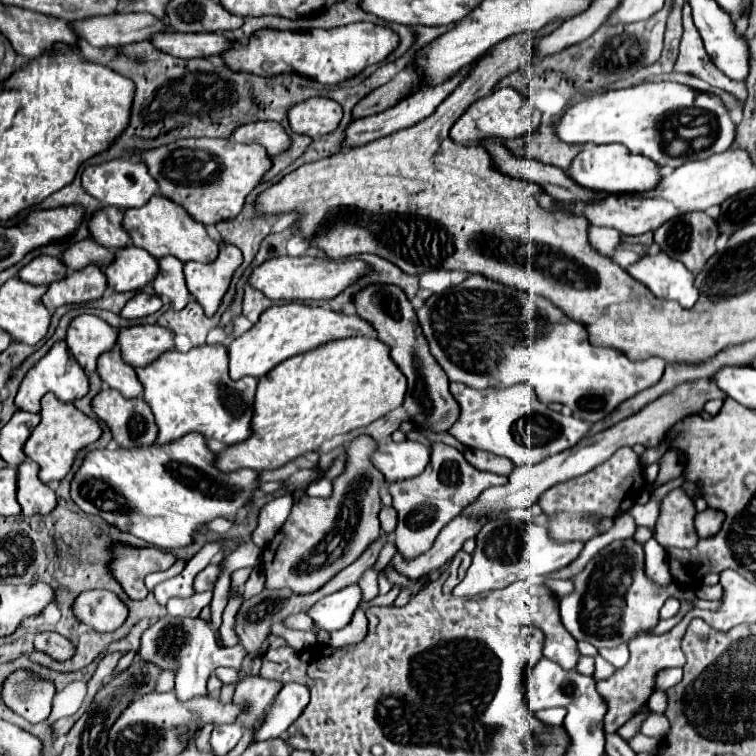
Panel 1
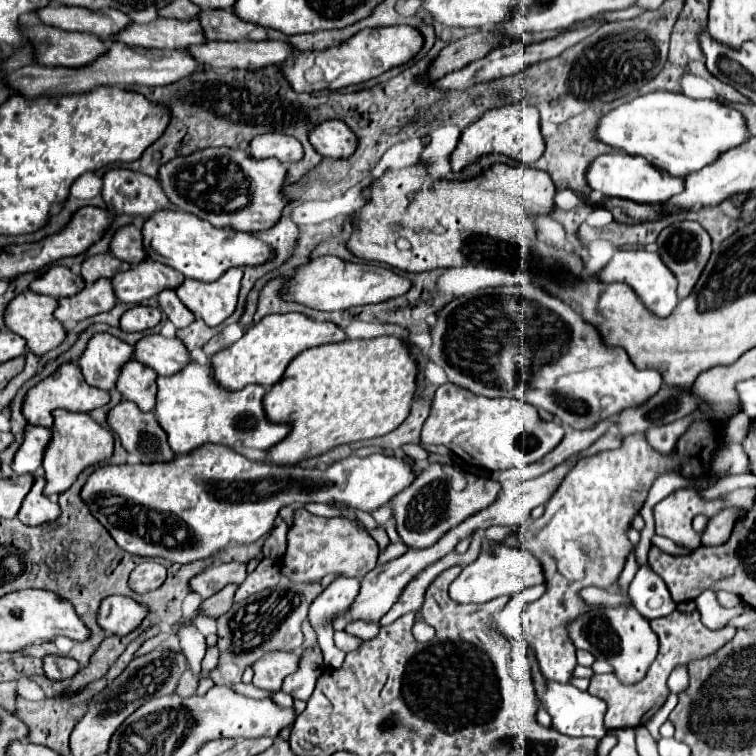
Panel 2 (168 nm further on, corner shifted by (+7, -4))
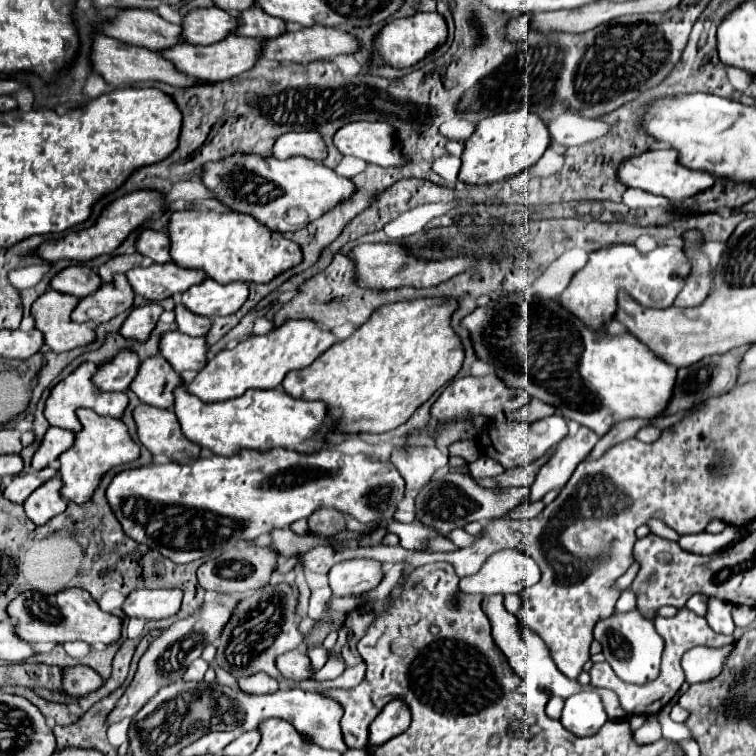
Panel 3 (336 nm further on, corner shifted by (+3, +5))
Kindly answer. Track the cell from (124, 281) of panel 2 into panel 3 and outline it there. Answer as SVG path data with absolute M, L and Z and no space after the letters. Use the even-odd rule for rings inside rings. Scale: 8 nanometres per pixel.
M154 263L148 269L136 267L126 273L136 295L148 301L162 301L164 295L172 297L176 293L184 293L192 285L200 285L206 281L206 273L200 269L184 269L176 263Z

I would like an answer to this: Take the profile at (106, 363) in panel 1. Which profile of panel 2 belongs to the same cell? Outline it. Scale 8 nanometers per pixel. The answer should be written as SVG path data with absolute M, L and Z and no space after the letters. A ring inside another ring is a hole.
M126 362L122 370L118 372L116 390L122 394L122 398L132 400L142 412L154 410L154 398L156 398L156 372L148 366L142 368L140 362Z

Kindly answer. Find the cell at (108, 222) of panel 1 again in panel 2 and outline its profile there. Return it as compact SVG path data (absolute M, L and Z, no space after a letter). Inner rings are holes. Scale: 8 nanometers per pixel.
M128 224L114 232L110 240L110 252L128 264L138 264L146 258L142 250L142 234L136 226Z

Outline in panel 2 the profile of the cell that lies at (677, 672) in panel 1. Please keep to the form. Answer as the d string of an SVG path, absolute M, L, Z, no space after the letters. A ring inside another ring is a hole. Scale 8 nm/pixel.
M678 666L678 668L670 674L670 678L668 678L668 690L674 692L674 694L678 694L678 692L682 692L686 686L688 686L686 666Z

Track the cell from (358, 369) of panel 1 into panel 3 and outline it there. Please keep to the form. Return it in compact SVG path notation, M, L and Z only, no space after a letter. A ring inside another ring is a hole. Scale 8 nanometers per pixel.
M454 297L414 299L406 303L390 303L374 311L348 339L332 345L312 365L286 375L282 387L296 399L324 401L330 409L342 411L340 427L348 433L386 433L410 419L410 415L426 403L440 387L452 381L464 363L464 347L450 327L452 313L458 309Z

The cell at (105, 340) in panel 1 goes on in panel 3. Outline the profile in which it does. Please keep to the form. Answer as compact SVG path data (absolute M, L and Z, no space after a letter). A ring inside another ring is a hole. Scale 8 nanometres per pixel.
M122 351L114 357L114 361L102 365L94 375L94 385L102 391L128 391L130 381L138 375L138 365L142 361L132 351Z

